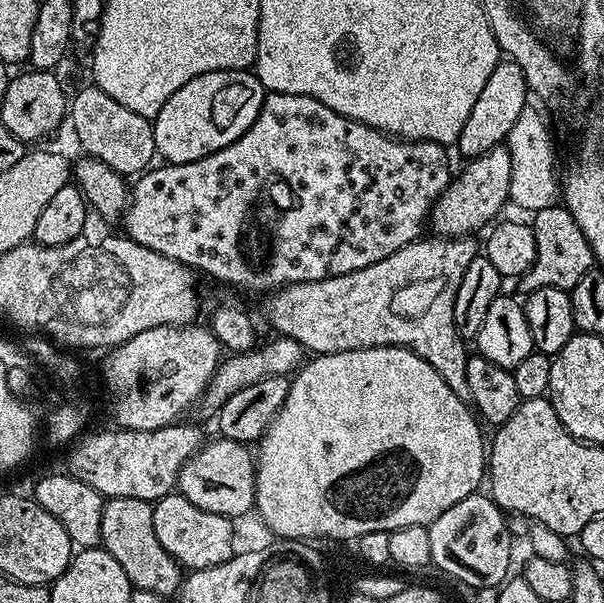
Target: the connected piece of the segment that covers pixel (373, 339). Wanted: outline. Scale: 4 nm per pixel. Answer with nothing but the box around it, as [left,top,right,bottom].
[267,237,477,399]

